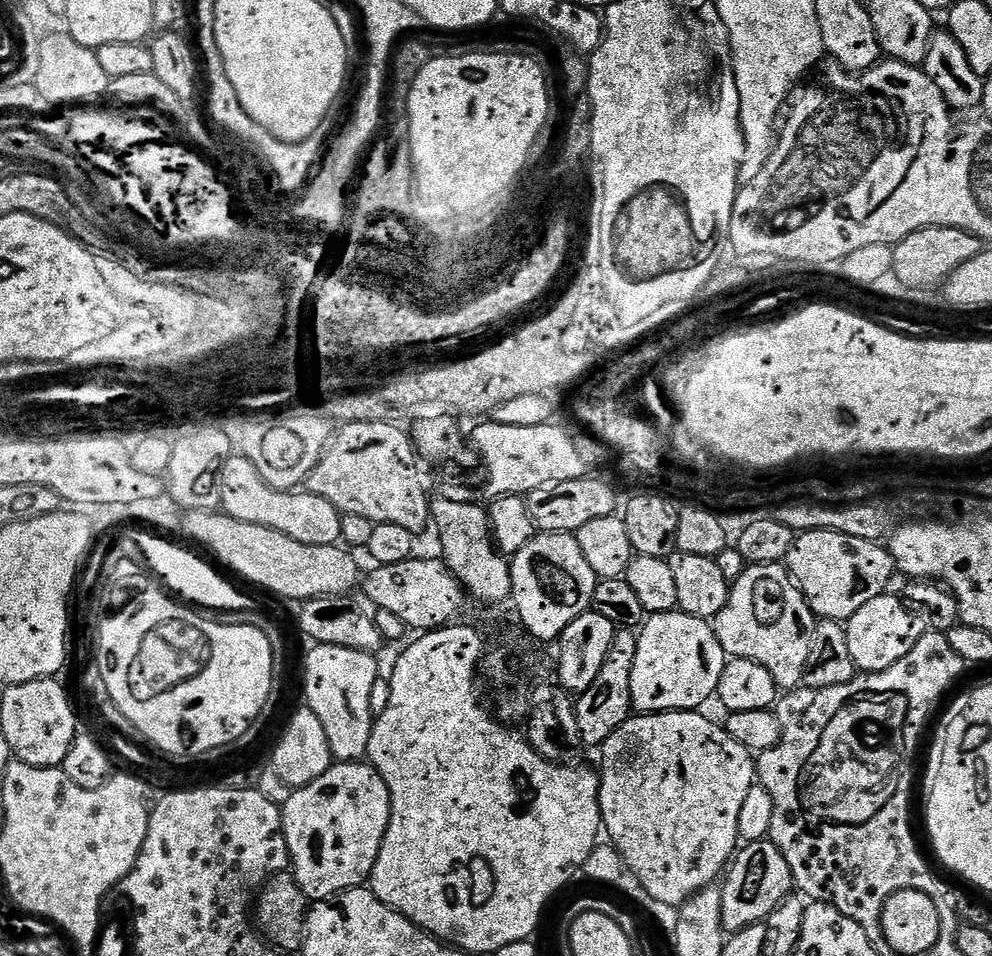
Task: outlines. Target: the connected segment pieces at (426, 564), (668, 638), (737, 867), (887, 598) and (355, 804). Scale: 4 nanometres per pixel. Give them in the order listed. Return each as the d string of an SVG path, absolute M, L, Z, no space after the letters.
M413 558L403 560L402 562L394 562L393 564L376 564L373 572L363 577L362 589L370 599L376 603L375 607L379 610L390 610L390 614L402 618L405 629L420 628L416 630L431 630L434 628L443 628L455 621L456 616L464 608L464 600L466 601L466 593L456 576L449 570L443 559L436 560L419 560Z
M682 611L649 615L638 632L638 654L634 654L634 670L630 670L632 707L637 713L686 712L700 710L708 699L716 696L726 657L711 623Z
M771 839L753 840L737 851L722 880L722 922L725 933L767 921L768 915L793 891L792 871Z
M883 595L870 598L858 614L854 614L844 624L846 630L846 643L850 649L850 658L854 658L857 669L861 673L881 672L898 658L906 658L914 646L918 646L918 638L922 638L926 631L924 620L915 616L899 596Z
M336 762L326 770L326 774L322 774L322 778L310 782L305 788L295 789L291 795L282 804L282 826L290 871L309 901L326 900L347 888L361 887L374 870L392 813L390 790L378 770L367 762Z

